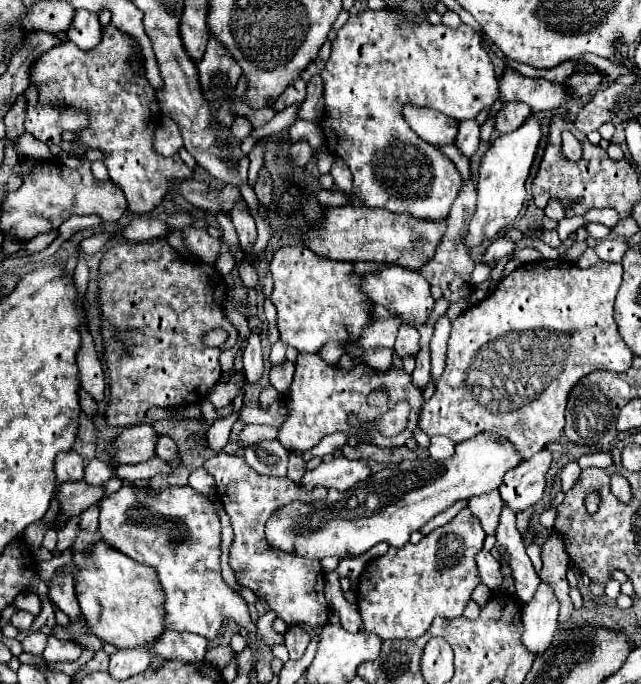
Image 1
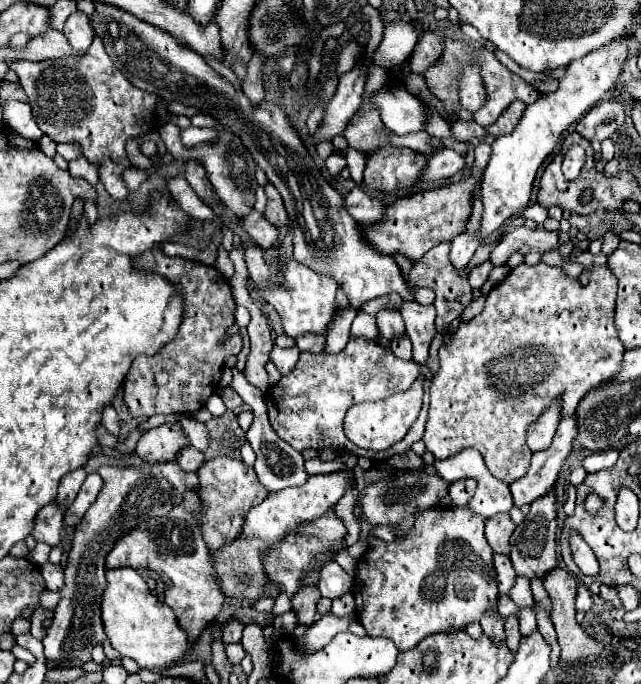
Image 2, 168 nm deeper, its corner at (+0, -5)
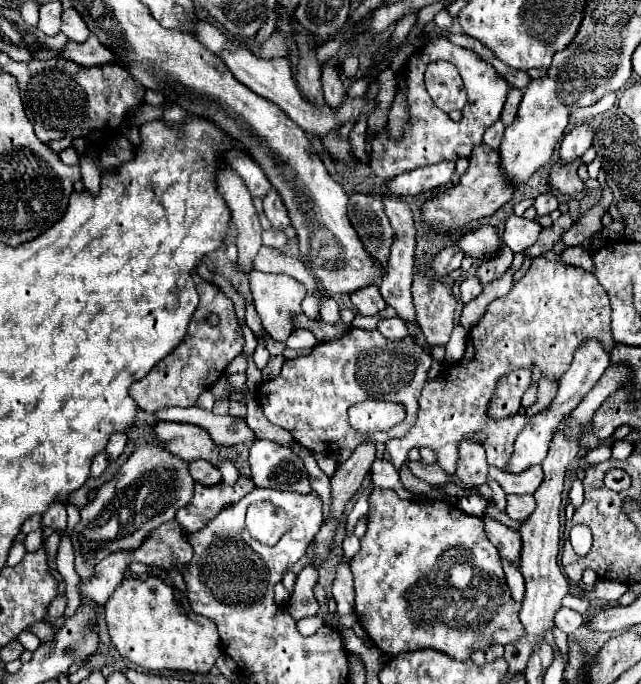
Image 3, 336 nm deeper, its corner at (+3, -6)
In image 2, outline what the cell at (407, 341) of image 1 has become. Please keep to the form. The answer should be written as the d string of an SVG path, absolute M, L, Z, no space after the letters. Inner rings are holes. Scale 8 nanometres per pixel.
M383 309L375 315L377 319L377 327L381 331L381 335L391 341L391 337L395 335L403 335L405 333L405 325L403 325L403 319L401 319L401 313L399 311L389 311L389 309Z

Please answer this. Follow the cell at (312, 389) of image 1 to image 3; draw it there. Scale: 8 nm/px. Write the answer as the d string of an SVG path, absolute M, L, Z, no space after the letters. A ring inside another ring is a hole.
M354 328L342 340L318 344L310 354L286 360L282 372L274 380L260 384L256 394L264 416L272 424L288 430L300 446L310 452L334 454L344 448L354 450L364 442L358 432L350 432L346 412L350 406L368 398L400 400L400 404L406 404L405 420L388 432L376 432L384 438L374 438L375 443L406 436L416 424L418 400L428 382L430 366L432 358L410 336L390 342L378 330Z

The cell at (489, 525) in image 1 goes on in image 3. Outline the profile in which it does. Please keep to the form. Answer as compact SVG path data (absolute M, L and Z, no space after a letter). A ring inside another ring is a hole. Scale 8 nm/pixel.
M484 516L484 530L488 540L498 548L500 556L504 560L510 560L512 564L518 564L518 548L520 548L518 530L512 530L490 516Z

